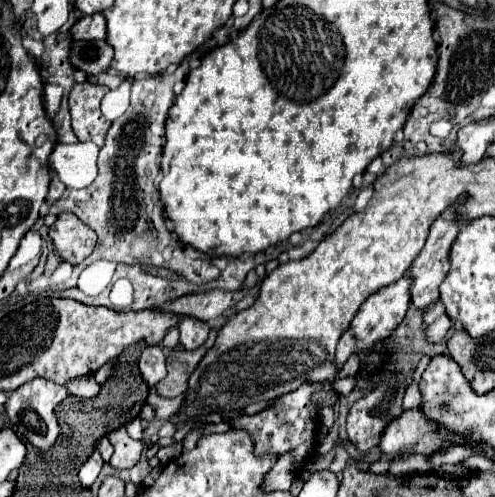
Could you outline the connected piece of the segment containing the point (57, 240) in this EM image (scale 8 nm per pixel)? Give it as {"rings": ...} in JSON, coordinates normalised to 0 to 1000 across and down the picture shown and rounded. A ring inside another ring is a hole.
{"rings":[[[125,427],[117,435],[101,455],[101,479],[117,515],[141,531],[162,531],[194,495],[194,471],[145,427]]]}

